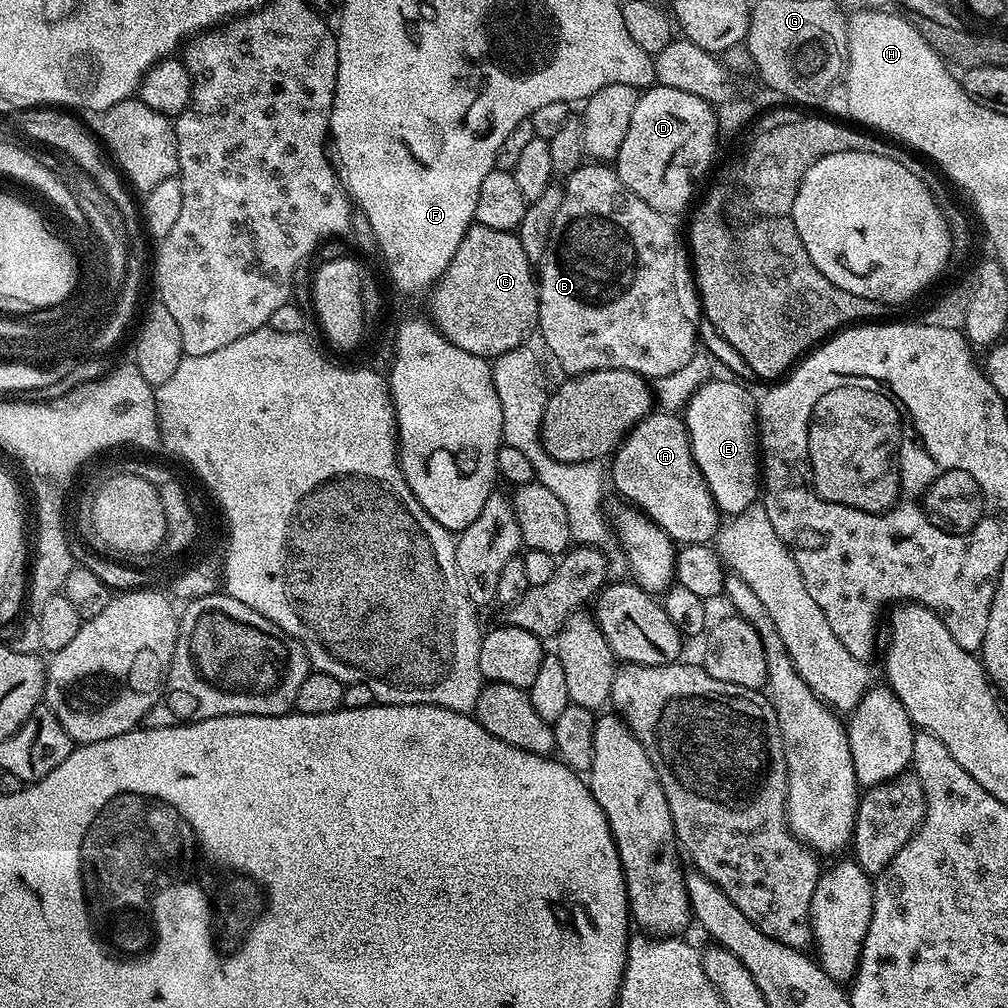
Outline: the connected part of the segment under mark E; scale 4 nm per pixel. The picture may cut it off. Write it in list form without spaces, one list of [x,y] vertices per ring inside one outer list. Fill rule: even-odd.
[[[713,378],[688,399],[688,405],[682,410],[682,419],[694,462],[698,470],[702,470],[702,478],[706,478],[706,486],[721,513],[731,518],[757,503],[762,492],[762,453],[758,447],[758,404],[754,396],[752,400],[751,394],[732,380]]]

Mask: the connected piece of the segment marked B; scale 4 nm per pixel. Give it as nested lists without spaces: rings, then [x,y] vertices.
[[[585,162],[578,170],[574,170],[566,178],[563,185],[564,197],[562,206],[554,218],[553,229],[550,230],[549,245],[546,246],[544,259],[538,264],[538,283],[540,285],[540,322],[538,336],[544,339],[546,347],[552,351],[552,356],[568,371],[568,374],[593,372],[603,368],[617,368],[618,370],[634,370],[645,378],[659,378],[666,374],[674,374],[674,370],[682,370],[686,362],[698,351],[696,345],[696,316],[701,315],[702,309],[698,303],[696,281],[690,267],[690,252],[680,241],[676,228],[669,217],[662,212],[655,212],[634,190],[630,190],[618,178],[615,167],[604,162]]]

